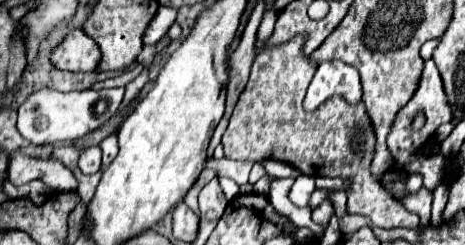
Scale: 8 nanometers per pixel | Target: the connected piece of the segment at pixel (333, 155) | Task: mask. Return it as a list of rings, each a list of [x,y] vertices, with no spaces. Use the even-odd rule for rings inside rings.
[[[297,35],[255,57],[249,85],[241,93],[221,141],[225,157],[233,161],[247,159],[251,163],[275,159],[295,167],[303,175],[313,173],[321,177],[350,179],[353,193],[347,197],[347,213],[367,215],[383,229],[415,229],[419,217],[409,213],[403,205],[397,205],[397,201],[389,201],[389,197],[381,193],[381,185],[371,176],[369,167],[375,151],[375,131],[365,105],[361,101],[351,105],[343,97],[329,97],[315,111],[303,109],[303,97],[319,67],[319,63],[303,55],[303,43],[305,37]]]

